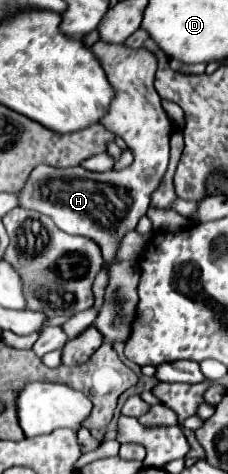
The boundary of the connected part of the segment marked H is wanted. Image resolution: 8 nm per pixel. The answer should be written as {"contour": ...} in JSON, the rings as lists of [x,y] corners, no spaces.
{"contour":[[[97,41],[91,47],[93,55],[99,59],[115,95],[101,125],[119,135],[129,149],[133,149],[135,161],[131,167],[113,173],[93,173],[79,167],[55,169],[49,165],[37,165],[19,193],[21,207],[35,209],[55,221],[59,229],[69,235],[83,235],[93,239],[101,251],[103,259],[115,257],[117,243],[127,231],[133,231],[139,219],[147,213],[151,203],[151,193],[161,183],[169,163],[169,133],[171,123],[161,107],[161,99],[153,89],[153,79],[157,71],[157,59],[147,49],[129,49],[125,45],[113,45]]]}

